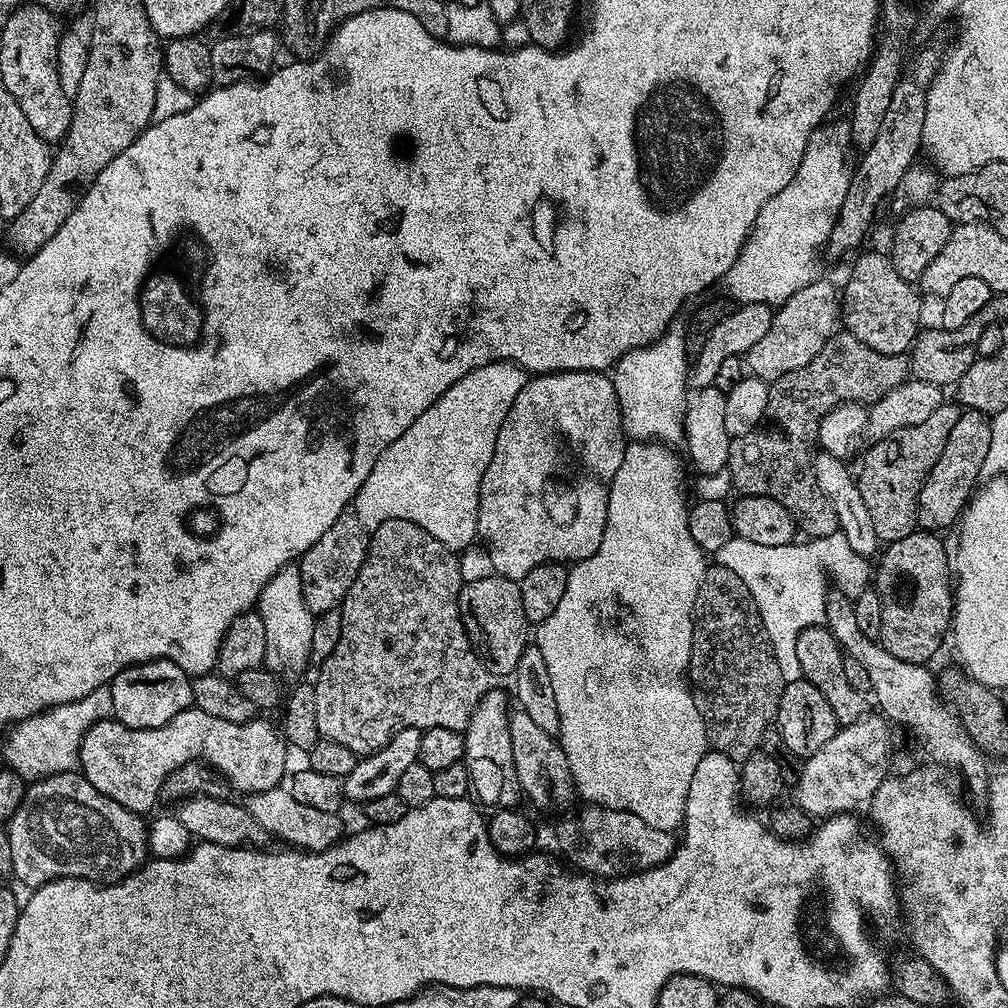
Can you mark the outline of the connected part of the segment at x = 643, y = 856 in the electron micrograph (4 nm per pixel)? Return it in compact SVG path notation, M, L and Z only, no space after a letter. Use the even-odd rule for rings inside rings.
M588 804L577 816L568 816L557 826L556 844L560 847L559 855L579 871L597 878L619 878L665 864L676 851L678 840L673 833L646 826L638 814Z

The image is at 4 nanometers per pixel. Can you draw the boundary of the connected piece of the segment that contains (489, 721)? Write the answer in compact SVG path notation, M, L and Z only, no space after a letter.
M488 691L482 698L482 702L478 702L468 727L463 733L464 760L468 765L468 773L470 774L468 790L474 797L475 803L480 806L485 806L484 804L491 802L492 784L504 784L500 788L500 796L504 799L501 801L505 805L512 806L517 803L515 801L517 793L513 786L518 785L518 774L514 770L514 754L510 750L510 726L508 725L508 713L510 711L508 700L510 704L510 696L507 691L505 692Z

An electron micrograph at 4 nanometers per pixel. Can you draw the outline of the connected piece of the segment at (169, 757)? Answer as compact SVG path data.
M193 706L182 710L182 714L170 718L170 722L166 722L166 726L157 728L131 728L115 718L90 726L90 730L86 730L80 743L78 768L88 779L90 786L94 786L94 790L98 790L98 794L118 802L118 806L122 806L126 810L145 814L144 812L150 811L155 804L158 804L162 782L166 782L168 775L174 770L178 770L178 766L193 762L208 764L223 774L224 779L235 791L237 788L238 791L244 792L243 794L251 794L281 787L283 780L280 779L283 778L284 771L288 768L288 752L290 753L290 748L281 729L277 725L275 728L268 720L257 718L242 724L226 722L225 719L204 714L202 710Z

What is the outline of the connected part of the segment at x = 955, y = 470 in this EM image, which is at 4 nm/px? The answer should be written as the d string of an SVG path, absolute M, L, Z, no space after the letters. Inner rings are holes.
M961 411L954 430L950 430L950 438L946 438L942 454L938 454L938 462L934 462L934 470L930 470L918 494L916 523L923 531L943 533L943 528L948 528L951 524L953 527L963 516L981 479L982 462L986 462L986 453L990 450L991 429L991 419L985 413Z

